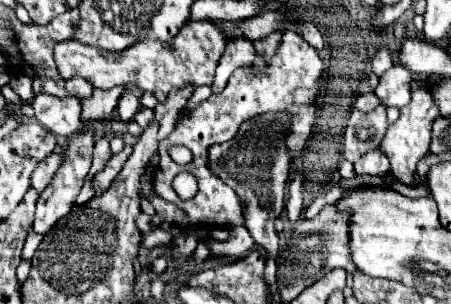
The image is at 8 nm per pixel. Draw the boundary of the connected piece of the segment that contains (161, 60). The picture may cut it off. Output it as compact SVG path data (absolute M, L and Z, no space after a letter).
M191 21L185 23L179 31L179 35L173 39L173 47L167 47L165 43L155 43L151 39L139 41L131 45L125 51L111 53L111 51L99 51L95 47L83 45L77 39L67 39L55 45L55 63L63 79L71 79L75 75L83 77L87 83L99 89L111 89L115 85L137 85L143 91L165 91L169 93L175 87L185 85L211 85L215 67L223 55L223 49L227 45L225 35L207 21Z

